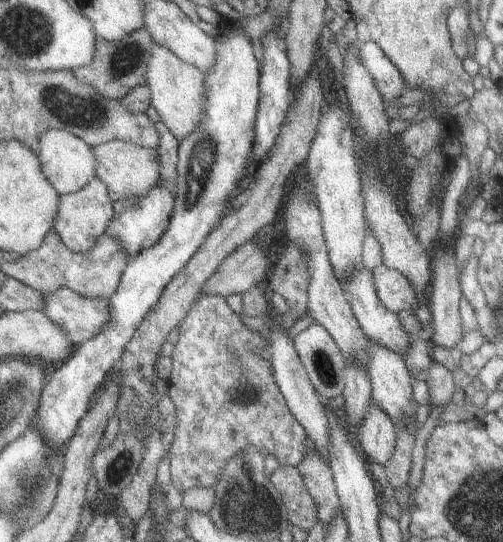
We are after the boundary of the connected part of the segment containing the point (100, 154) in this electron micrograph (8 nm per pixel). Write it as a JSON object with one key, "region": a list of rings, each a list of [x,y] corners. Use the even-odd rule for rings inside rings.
{"region":[[[114,139],[91,146],[92,154],[96,158],[96,177],[106,184],[108,195],[112,202],[133,200],[137,196],[148,194],[150,188],[160,184],[160,162],[158,150],[142,147],[125,140]]]}

